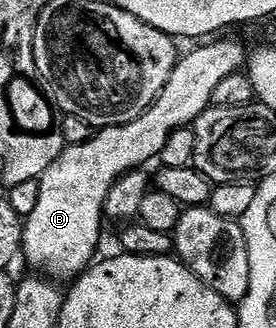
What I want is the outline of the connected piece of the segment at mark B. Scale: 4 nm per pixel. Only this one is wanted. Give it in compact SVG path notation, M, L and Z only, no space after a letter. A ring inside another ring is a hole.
M212 39L207 43L200 43L197 49L192 49L188 54L181 56L174 71L170 75L170 79L166 79L166 87L156 96L156 102L146 110L138 119L134 119L125 125L109 125L107 129L101 129L93 132L92 138L88 142L78 143L77 145L69 145L60 152L58 159L54 159L54 163L50 163L50 167L46 170L41 177L38 178L40 183L40 190L38 191L38 207L34 207L34 211L30 211L30 215L24 223L24 243L22 246L23 260L28 260L33 265L33 270L41 271L45 276L51 277L58 283L65 283L64 281L71 282L73 279L80 276L85 269L93 264L94 258L97 256L96 248L100 245L100 228L106 225L106 218L104 216L104 204L106 203L106 195L110 195L110 187L114 187L114 183L122 175L131 172L133 169L139 169L147 166L147 161L155 162L159 158L162 147L166 147L166 139L170 139L170 135L174 135L174 131L179 129L189 128L205 111L212 105L212 96L218 83L222 83L222 79L226 79L226 75L234 75L241 72L246 65L246 49L239 45L236 41L216 41L220 39Z

